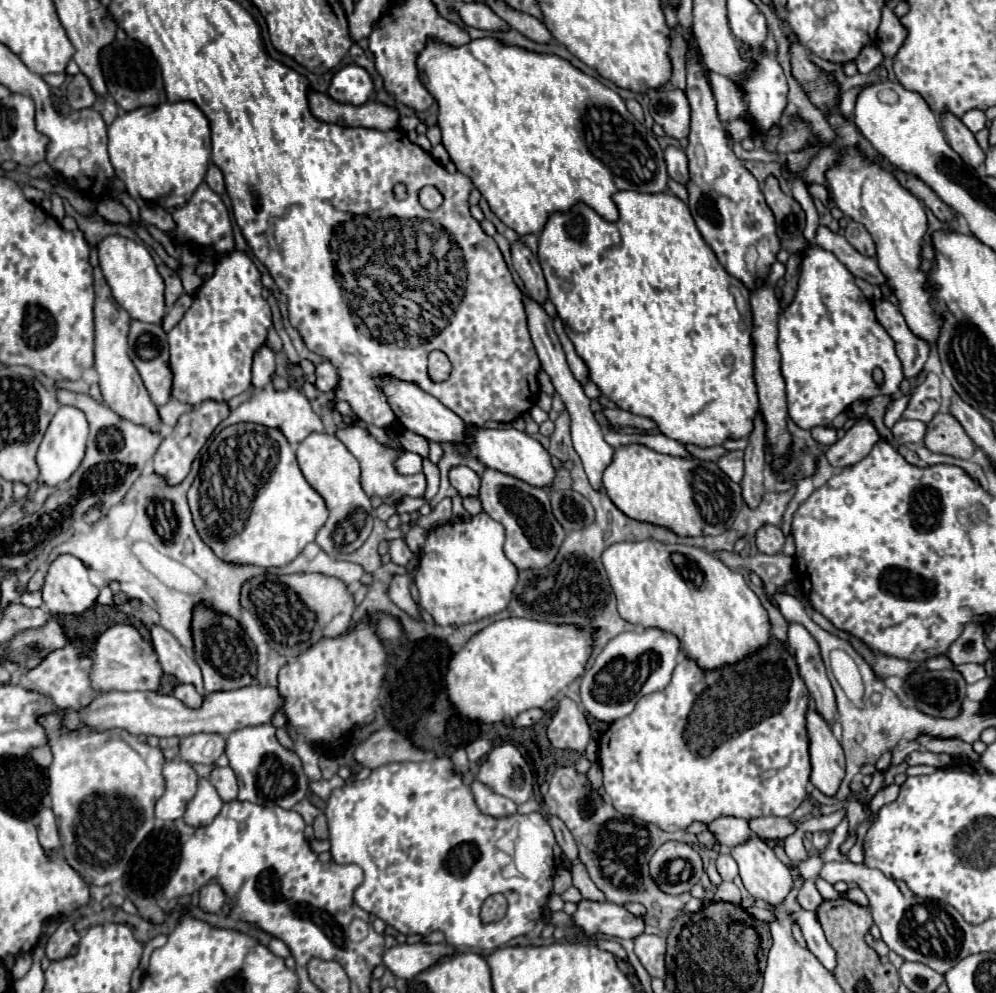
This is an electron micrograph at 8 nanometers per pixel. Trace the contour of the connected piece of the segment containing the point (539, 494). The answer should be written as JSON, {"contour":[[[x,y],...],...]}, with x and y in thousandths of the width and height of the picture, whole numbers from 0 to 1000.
{"contour":[[[487,471],[483,479],[483,510],[497,526],[507,532],[507,560],[519,570],[519,574],[543,574],[557,564],[569,536],[557,524],[553,516],[551,495],[545,491],[531,489],[525,483],[517,483],[505,475],[497,475],[495,471]]]}

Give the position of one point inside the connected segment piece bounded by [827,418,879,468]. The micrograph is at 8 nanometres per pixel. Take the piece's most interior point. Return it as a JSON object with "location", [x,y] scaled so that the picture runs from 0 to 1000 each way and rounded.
{"location":[860,446]}

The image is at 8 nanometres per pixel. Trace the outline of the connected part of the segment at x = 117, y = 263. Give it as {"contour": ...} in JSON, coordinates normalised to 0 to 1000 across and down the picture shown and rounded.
{"contour":[[[109,238],[99,244],[99,266],[105,276],[107,286],[111,288],[111,296],[117,302],[121,310],[128,312],[128,316],[134,322],[154,324],[162,326],[166,318],[166,286],[162,276],[158,274],[158,268],[154,264],[154,258],[144,246],[138,246],[123,238]]]}

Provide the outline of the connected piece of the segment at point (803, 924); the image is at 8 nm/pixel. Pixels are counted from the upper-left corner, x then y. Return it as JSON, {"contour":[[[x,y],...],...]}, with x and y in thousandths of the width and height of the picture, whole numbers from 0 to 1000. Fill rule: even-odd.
{"contour":[[[812,916],[794,918],[794,931],[800,931],[804,935],[804,941],[810,949],[810,955],[824,967],[824,971],[830,977],[836,977],[838,975],[838,957],[830,951],[818,918],[812,918]]]}

